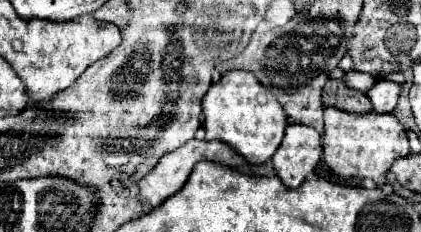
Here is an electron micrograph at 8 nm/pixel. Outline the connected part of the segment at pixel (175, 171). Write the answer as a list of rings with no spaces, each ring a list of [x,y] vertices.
[[[188,140],[184,146],[180,146],[178,150],[174,150],[174,152],[170,152],[170,154],[166,154],[158,164],[156,164],[156,168],[146,176],[146,178],[142,178],[142,182],[140,182],[140,198],[142,198],[142,202],[146,202],[146,204],[150,204],[150,206],[158,206],[158,204],[162,204],[168,196],[172,196],[174,192],[178,192],[182,186],[184,186],[184,182],[188,180],[188,176],[190,176],[190,172],[192,172],[192,168],[194,168],[194,164],[198,164],[200,160],[214,160],[214,162],[220,162],[220,164],[226,164],[226,166],[232,166],[232,168],[238,168],[238,166],[242,166],[242,162],[244,162],[244,158],[242,156],[238,156],[238,152],[236,150],[232,150],[228,144],[224,144],[224,142],[216,142],[216,140]]]

